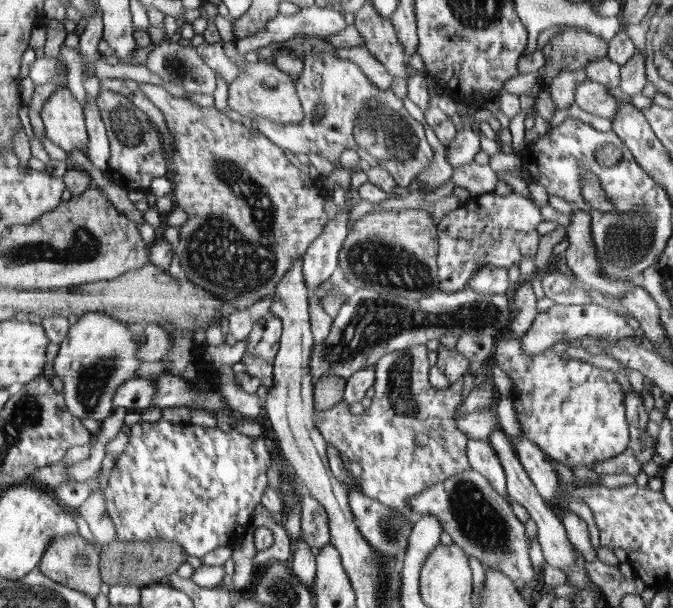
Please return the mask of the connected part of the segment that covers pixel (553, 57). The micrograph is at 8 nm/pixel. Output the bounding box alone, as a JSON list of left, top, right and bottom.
[543,28,609,75]

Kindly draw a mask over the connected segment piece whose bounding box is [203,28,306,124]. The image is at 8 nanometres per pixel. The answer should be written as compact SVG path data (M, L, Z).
M208 28L208 34L203 36L208 44L221 43L226 56L236 65L242 67L242 74L229 86L228 106L232 110L239 112L246 118L264 118L272 122L282 124L292 124L300 122L306 111L303 108L302 100L296 91L295 82L290 75L275 67L273 62L260 60L255 64L246 62L245 56L240 56L236 50L235 43L224 42L217 34L216 28Z

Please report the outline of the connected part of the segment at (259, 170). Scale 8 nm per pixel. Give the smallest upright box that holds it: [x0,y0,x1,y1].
[139,84,327,308]

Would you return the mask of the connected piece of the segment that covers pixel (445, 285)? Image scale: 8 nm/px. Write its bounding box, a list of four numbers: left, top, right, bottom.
[437,192,542,294]

